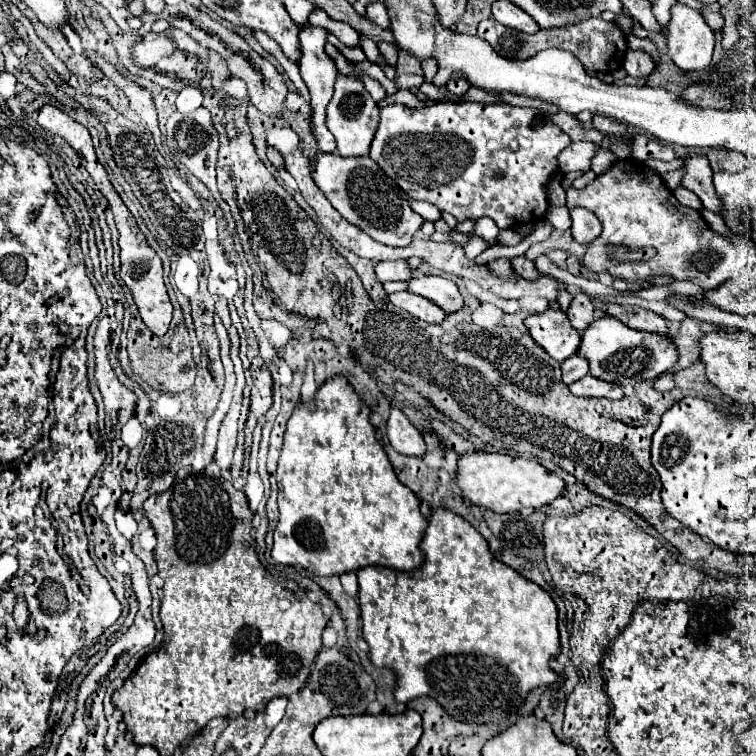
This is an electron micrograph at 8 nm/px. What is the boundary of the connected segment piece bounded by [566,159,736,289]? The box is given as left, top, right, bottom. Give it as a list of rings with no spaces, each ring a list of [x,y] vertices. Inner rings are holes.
[[[634,159],[614,161],[608,171],[596,175],[584,189],[568,189],[566,206],[570,210],[584,207],[592,211],[604,227],[600,239],[584,255],[584,265],[596,273],[606,271],[616,279],[636,283],[650,281],[654,275],[668,275],[678,281],[692,281],[704,289],[716,289],[720,285],[720,261],[736,257],[736,247],[730,239],[712,231],[698,211],[680,205],[660,175]],[[610,245],[626,245],[630,251],[654,247],[656,255],[648,261],[618,263],[610,257]]]

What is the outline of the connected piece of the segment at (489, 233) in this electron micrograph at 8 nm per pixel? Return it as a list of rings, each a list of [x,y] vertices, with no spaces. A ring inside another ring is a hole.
[[[482,217],[482,219],[478,219],[476,225],[474,225],[474,233],[480,235],[482,239],[486,239],[490,245],[494,245],[494,241],[496,241],[500,229],[498,229],[498,225],[496,225],[492,219]]]

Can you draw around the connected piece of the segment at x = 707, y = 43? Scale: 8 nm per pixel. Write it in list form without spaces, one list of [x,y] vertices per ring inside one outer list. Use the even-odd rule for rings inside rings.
[[[676,3],[670,13],[672,15],[668,21],[668,51],[672,61],[684,71],[708,71],[712,67],[714,31],[708,27],[704,15],[682,3]]]

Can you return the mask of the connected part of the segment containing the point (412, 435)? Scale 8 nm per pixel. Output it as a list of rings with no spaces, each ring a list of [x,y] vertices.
[[[396,407],[392,409],[388,419],[388,439],[390,439],[390,445],[402,455],[408,455],[408,457],[426,455],[426,443],[422,439],[422,433]]]

